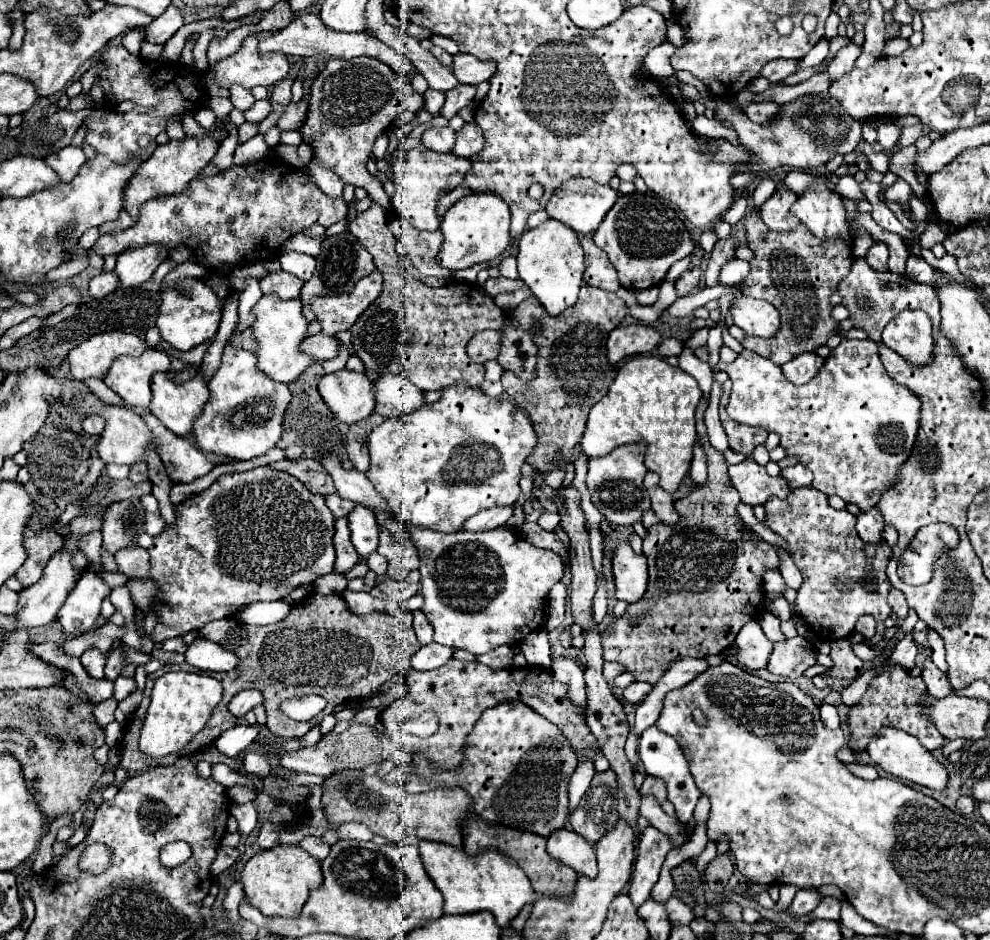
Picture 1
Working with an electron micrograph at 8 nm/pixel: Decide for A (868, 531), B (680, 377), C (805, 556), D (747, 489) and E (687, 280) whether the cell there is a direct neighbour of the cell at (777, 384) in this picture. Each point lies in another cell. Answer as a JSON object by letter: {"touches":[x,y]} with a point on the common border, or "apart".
{"A":{"touches":[869,507]},"B":"apart","C":{"touches":[819,491]},"D":"apart","E":"apart"}

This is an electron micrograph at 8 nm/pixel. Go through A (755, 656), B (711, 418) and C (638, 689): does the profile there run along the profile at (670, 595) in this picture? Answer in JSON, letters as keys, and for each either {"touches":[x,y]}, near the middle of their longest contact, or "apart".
{"A":{"touches":[742,628]},"B":{"touches":[712,446]},"C":{"touches":[645,681]}}

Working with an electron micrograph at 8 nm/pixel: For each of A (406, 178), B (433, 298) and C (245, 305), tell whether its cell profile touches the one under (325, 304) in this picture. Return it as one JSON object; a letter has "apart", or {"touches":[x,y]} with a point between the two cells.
{"A":"apart","B":{"touches":[375,299]},"C":"apart"}

